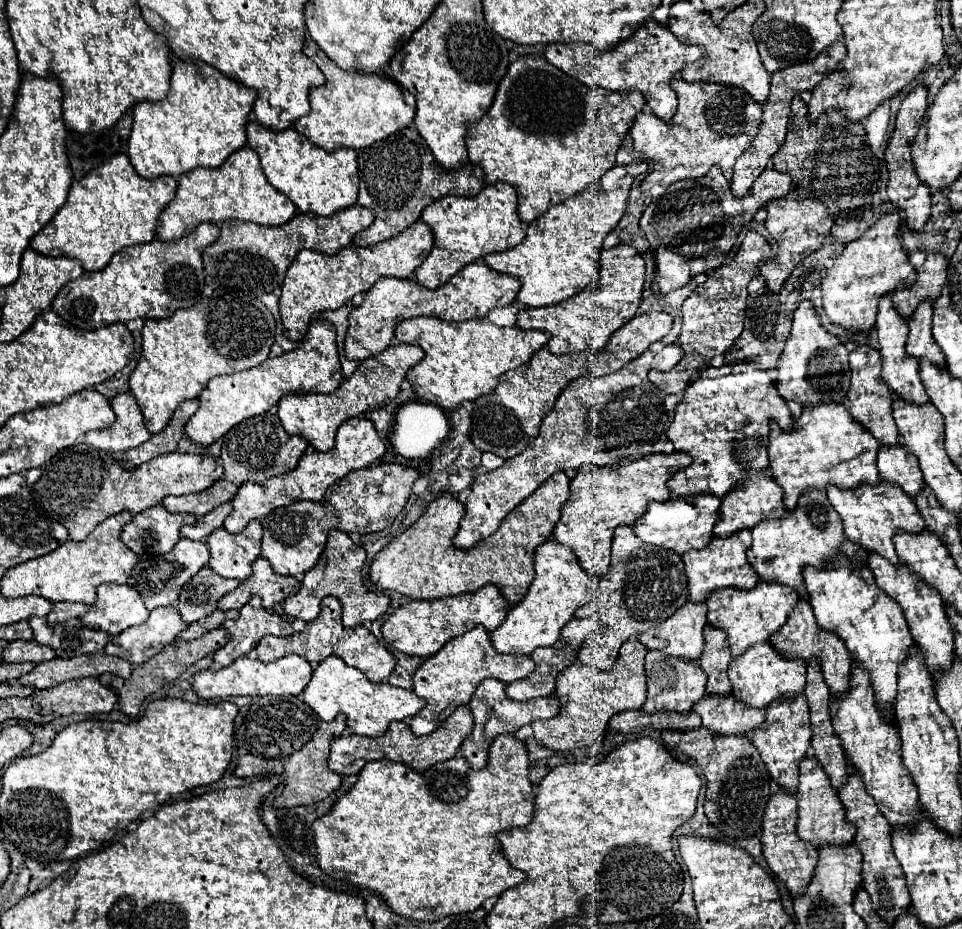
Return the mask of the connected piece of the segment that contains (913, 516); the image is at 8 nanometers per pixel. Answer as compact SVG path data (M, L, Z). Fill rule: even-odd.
M880 482L876 488L860 486L854 492L844 492L836 486L828 486L826 494L828 494L830 504L834 506L834 510L842 518L846 538L850 542L862 546L866 552L872 552L872 554L886 558L894 566L898 566L898 556L896 556L894 542L892 542L894 534L898 530L904 530L910 534L920 534L924 530L924 520L922 520L920 512L916 510L914 500L904 496L904 492L900 488L896 488L894 484Z

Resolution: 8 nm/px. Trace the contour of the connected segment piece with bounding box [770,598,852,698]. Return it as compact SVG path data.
M804 598L798 600L798 604L790 612L786 624L776 634L770 636L770 642L778 650L778 654L784 656L784 658L802 658L802 660L818 658L820 666L822 666L824 680L826 680L826 684L828 684L828 688L832 692L832 698L842 698L842 696L848 694L848 690L850 690L850 674L852 674L852 656L844 648L844 642L838 640L838 636L834 636L832 632L824 632L816 624L808 600L804 600Z

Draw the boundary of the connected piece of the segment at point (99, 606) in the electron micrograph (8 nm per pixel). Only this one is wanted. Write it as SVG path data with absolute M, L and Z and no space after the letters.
M102 584L98 586L98 598L90 610L80 616L86 628L102 630L108 636L116 636L130 626L138 626L148 618L148 610L140 594L132 586Z

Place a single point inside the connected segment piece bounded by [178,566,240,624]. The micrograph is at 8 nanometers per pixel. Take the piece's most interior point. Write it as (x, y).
(198, 598)

